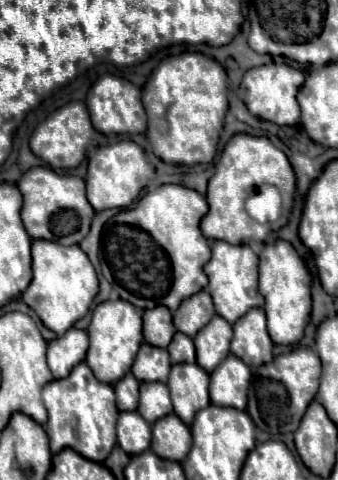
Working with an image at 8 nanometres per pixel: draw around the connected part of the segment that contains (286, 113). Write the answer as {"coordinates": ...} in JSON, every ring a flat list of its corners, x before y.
{"coordinates":[[267,64,257,66,245,72,241,80,241,98,247,106,247,110,263,120,275,122,279,126,293,126,299,122,299,106,297,106,297,90,301,88,305,80,305,74,297,68,291,68,287,64]]}

